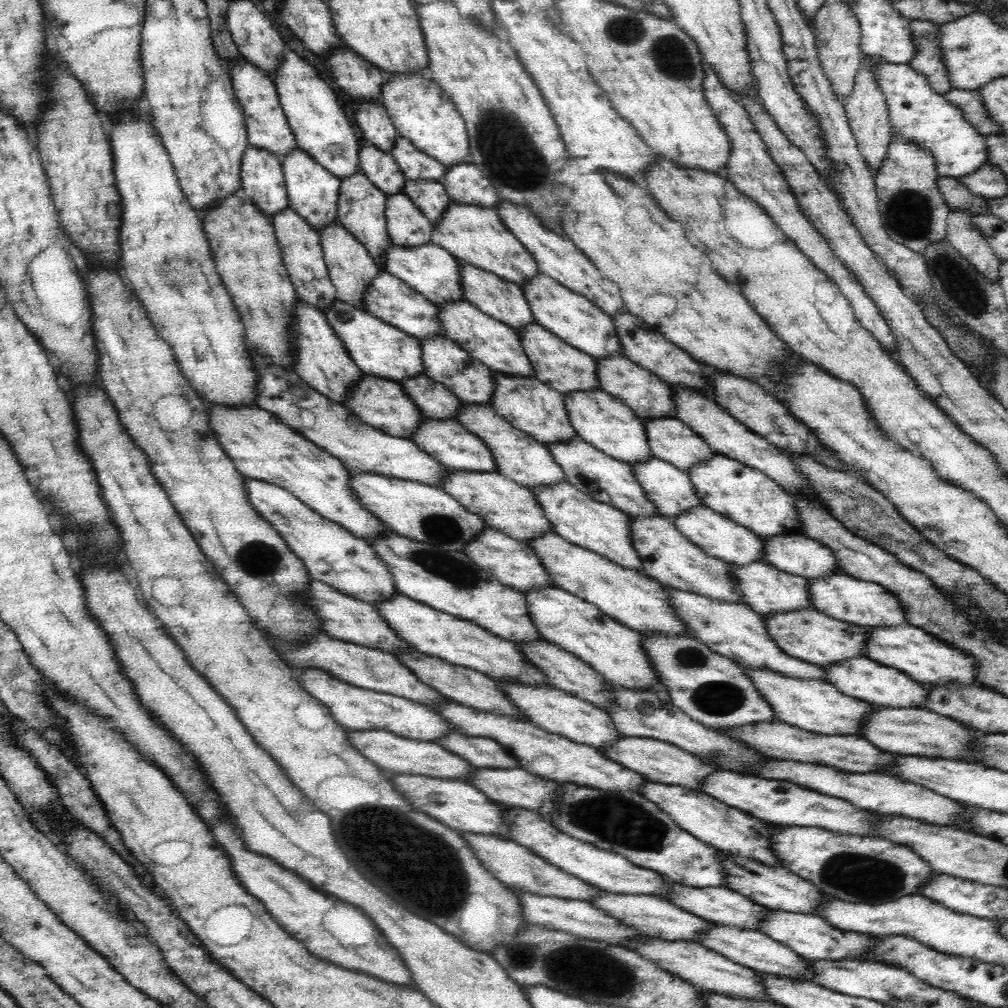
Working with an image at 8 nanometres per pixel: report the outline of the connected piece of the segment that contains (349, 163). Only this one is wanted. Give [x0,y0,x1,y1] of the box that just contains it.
[273,48,363,180]

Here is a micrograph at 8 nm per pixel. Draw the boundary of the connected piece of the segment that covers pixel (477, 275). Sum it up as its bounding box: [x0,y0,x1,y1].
[459,261,536,331]

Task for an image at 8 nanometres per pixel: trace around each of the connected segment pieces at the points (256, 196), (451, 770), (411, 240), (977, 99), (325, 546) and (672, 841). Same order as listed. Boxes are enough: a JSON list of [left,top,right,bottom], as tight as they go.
[[242,145,289,217],[347,730,478,785],[387,192,433,247],[943,89,1002,136],[246,477,400,605],[556,783,727,888]]

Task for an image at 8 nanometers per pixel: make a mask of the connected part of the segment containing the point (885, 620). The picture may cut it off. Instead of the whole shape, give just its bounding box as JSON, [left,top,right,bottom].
[809,573,908,629]

